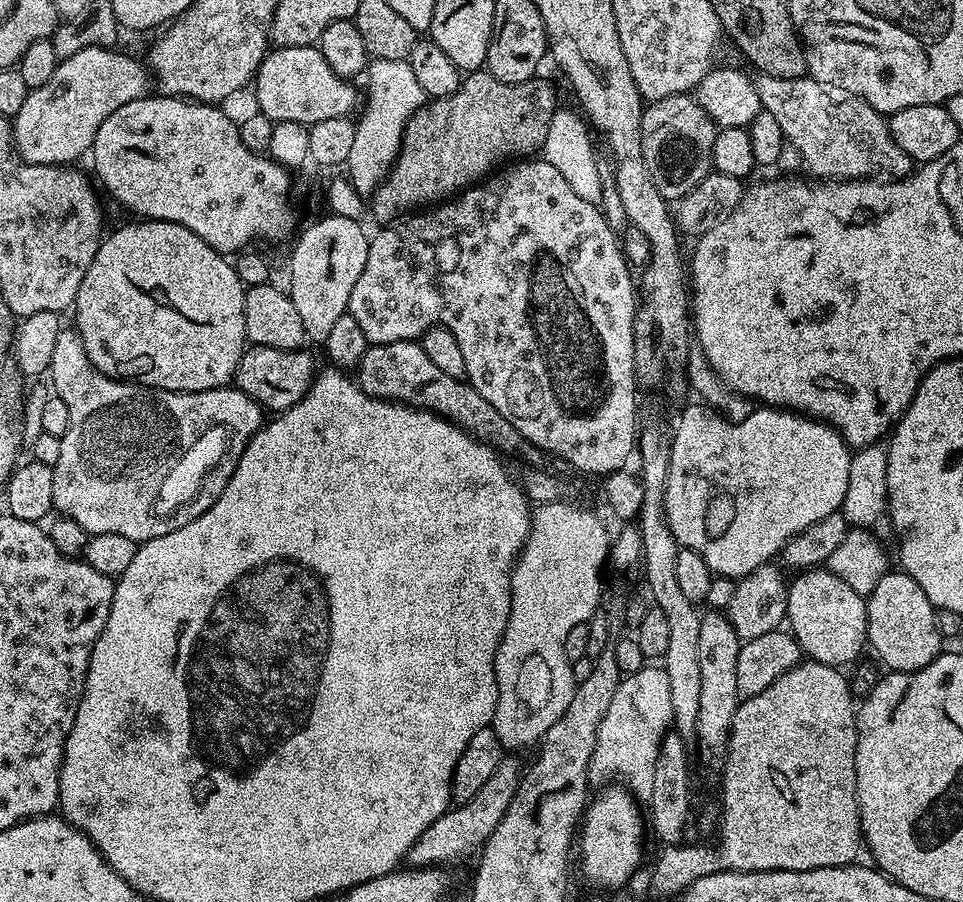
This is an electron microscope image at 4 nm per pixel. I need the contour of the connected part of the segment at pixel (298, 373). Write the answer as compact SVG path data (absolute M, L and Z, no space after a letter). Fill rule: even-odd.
M252 346L245 351L236 368L234 384L241 392L254 398L261 409L279 414L311 393L317 371L318 364L312 361L311 354L304 348L278 350L270 346Z

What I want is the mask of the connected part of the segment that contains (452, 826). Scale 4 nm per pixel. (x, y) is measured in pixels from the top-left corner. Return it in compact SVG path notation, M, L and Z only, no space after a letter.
M506 754L500 759L494 774L490 774L490 779L482 785L478 794L474 794L474 798L470 798L470 802L449 807L437 820L430 822L422 834L418 834L418 842L410 846L406 857L413 869L445 866L455 860L464 860L467 856L475 857L483 849L498 822L502 822L506 810L510 810L510 802L514 802L514 794L520 785L522 764L520 768L519 762L512 756L515 755Z

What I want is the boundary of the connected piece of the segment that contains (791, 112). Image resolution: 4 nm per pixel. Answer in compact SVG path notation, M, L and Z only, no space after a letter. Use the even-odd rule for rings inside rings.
M760 74L755 77L755 81L763 111L774 116L785 141L801 156L807 168L809 166L820 175L817 177L872 178L877 174L891 174L899 178L913 171L914 162L900 149L898 142L894 142L885 113L874 110L874 106L870 106L857 96L833 94L825 85L819 84L807 74L798 78L778 78Z

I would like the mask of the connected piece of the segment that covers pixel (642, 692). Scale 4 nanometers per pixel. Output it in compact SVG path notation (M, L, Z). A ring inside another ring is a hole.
M646 666L641 672L624 676L598 730L592 765L588 768L589 781L620 774L633 796L648 797L650 790L654 790L654 762L658 762L660 743L672 727L670 678L666 678L663 667Z

